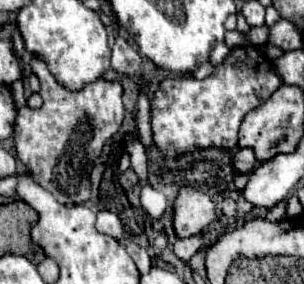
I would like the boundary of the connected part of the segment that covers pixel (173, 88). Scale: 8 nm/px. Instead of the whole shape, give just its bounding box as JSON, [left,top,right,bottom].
[152,46,280,158]

